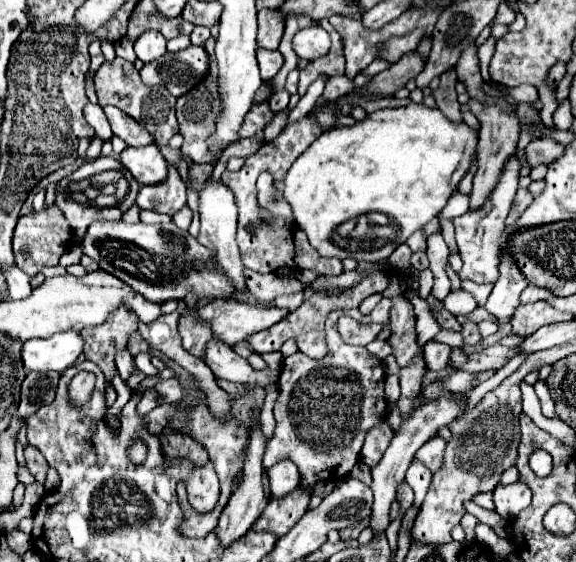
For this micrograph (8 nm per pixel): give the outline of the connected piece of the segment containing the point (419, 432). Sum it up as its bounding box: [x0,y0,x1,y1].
[370,393,466,537]

